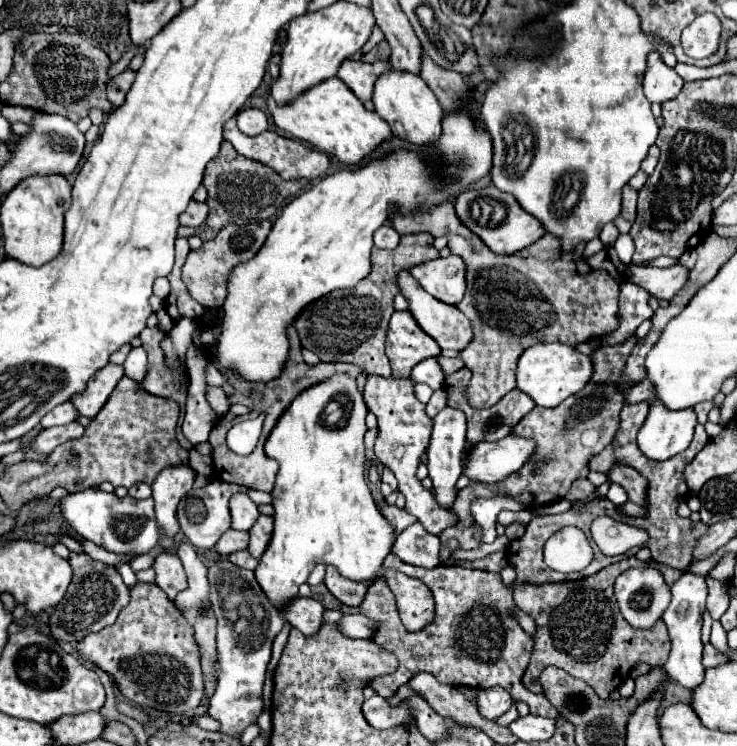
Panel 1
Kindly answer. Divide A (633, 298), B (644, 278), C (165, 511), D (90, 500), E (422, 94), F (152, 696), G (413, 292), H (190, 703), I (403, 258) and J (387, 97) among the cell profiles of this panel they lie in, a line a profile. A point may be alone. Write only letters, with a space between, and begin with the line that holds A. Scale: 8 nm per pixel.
A
B
C
D
E J
F H
G
I

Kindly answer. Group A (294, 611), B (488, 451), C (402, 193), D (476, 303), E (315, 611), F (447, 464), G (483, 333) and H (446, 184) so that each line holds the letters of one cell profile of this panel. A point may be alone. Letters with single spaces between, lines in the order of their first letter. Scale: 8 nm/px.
A E
B
C H
D G
F

